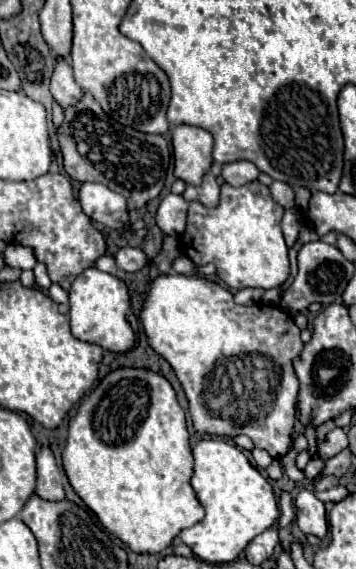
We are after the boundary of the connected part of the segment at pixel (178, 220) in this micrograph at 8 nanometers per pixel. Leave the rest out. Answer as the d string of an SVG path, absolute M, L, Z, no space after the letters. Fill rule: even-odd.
M168 194L158 208L156 214L156 224L160 226L160 230L168 236L182 236L184 228L186 228L186 212L188 212L188 202L178 196L178 194Z

